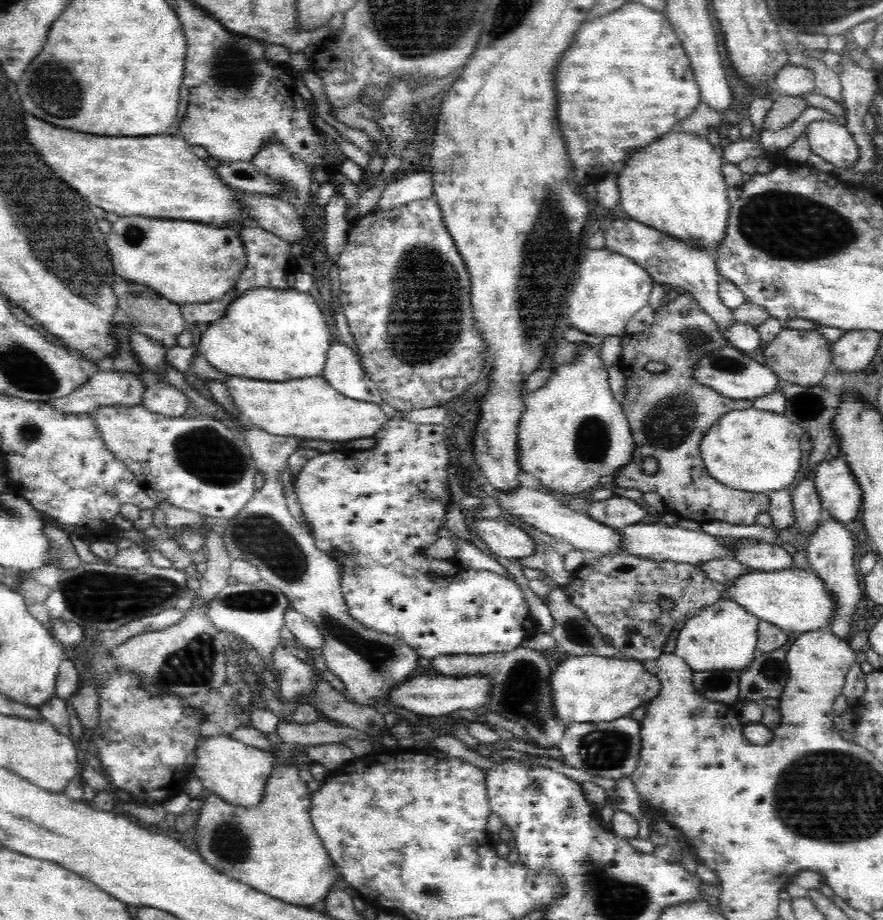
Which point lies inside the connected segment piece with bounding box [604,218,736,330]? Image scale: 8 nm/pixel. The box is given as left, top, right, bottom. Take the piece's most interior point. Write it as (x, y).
(676, 264)

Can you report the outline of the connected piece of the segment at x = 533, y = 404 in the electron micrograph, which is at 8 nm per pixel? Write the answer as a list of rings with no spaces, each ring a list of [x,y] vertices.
[[[576,344],[574,362],[552,367],[547,383],[527,396],[519,423],[518,466],[536,482],[560,494],[590,495],[602,476],[629,465],[635,445],[621,403],[614,399],[608,385],[608,371],[599,350],[589,344]]]

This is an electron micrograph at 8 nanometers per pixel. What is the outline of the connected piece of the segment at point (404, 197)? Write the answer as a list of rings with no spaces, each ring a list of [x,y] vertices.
[[[430,171],[410,173],[404,179],[388,183],[371,212],[390,210],[407,202],[432,196],[432,173]]]

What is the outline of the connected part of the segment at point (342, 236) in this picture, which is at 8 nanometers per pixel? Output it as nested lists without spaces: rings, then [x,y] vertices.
[[[335,192],[325,208],[326,231],[323,238],[326,253],[333,262],[338,261],[341,250],[346,246],[348,231],[353,225],[345,217],[346,210],[346,197]]]

